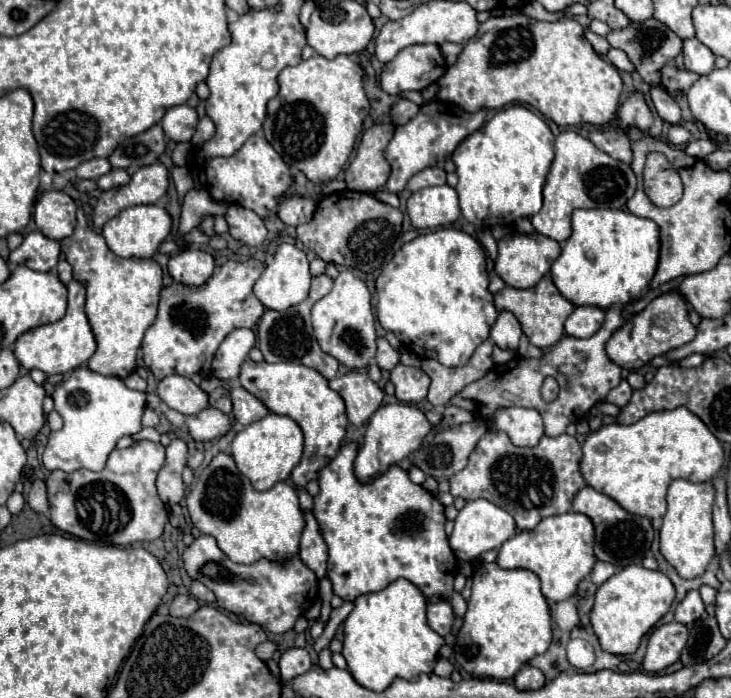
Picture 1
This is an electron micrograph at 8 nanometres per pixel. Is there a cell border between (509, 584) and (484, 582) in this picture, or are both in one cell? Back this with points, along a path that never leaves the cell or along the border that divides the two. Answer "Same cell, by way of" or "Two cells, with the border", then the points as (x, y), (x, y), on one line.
Same cell, by way of (500, 594)

